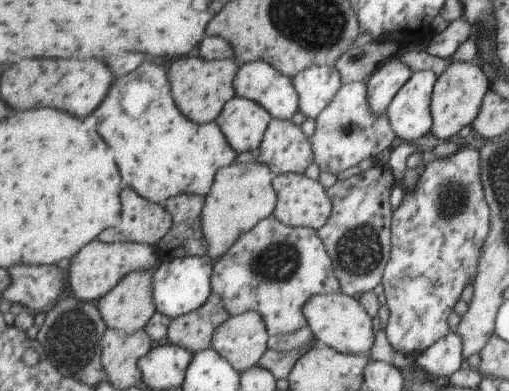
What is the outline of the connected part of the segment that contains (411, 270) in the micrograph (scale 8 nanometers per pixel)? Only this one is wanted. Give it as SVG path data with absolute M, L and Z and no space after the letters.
M457 149L454 154L448 157L434 159L427 162L425 165L420 165L420 167L422 173L419 174L419 179L416 181L415 187L408 192L404 191L401 203L394 212L390 234L392 250L387 266L384 267L383 279L380 280L385 304L389 312L384 330L385 337L394 350L414 357L431 344L434 344L439 338L446 336L446 332L448 332L448 326L446 326L448 314L452 312L452 308L454 308L454 304L456 304L460 292L462 292L462 288L464 288L466 284L474 282L475 275L477 274L477 263L481 256L481 249L483 245L486 244L486 238L489 234L490 220L490 209L487 207L486 197L483 195L482 178L479 174L479 151L475 149Z

